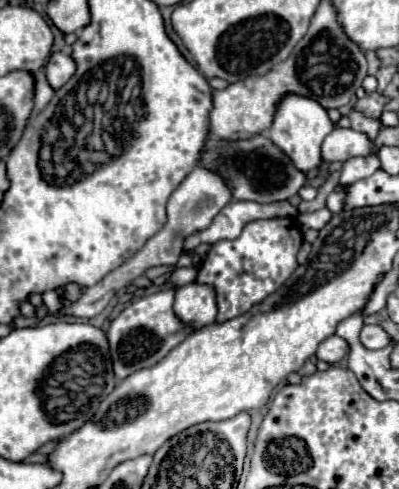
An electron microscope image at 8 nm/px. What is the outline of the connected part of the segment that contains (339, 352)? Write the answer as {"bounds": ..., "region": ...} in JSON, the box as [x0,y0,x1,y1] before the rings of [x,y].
{"bounds":[317,336,349,364],"region":[[[329,336],[327,340],[323,340],[323,342],[319,344],[319,348],[317,348],[317,358],[319,358],[319,360],[325,360],[325,362],[329,362],[329,364],[337,364],[341,358],[345,358],[347,350],[349,350],[349,344],[347,344],[343,338],[339,338],[339,336]]]}

